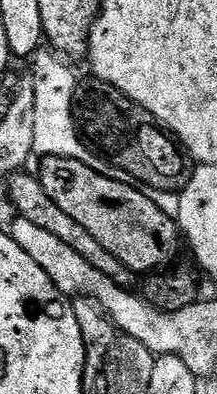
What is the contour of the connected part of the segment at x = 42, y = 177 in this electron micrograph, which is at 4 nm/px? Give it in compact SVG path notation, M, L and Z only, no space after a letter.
M43 156L40 164L36 175L40 186L44 186L44 194L48 194L68 218L80 222L80 226L131 273L154 274L173 265L170 263L178 252L180 229L174 218L162 213L140 190L113 181L76 158Z

